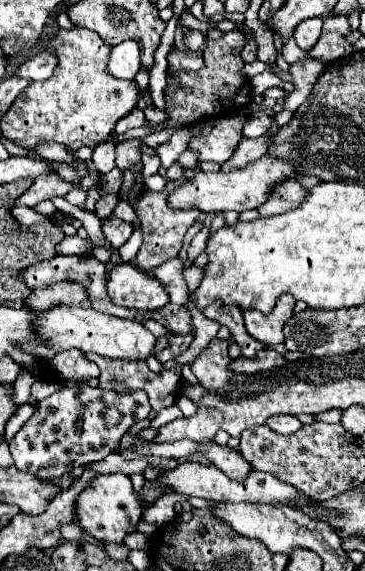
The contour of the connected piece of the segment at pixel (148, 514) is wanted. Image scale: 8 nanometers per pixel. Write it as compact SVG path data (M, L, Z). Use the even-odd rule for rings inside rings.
M171 493L171 495L163 495L157 503L149 505L143 513L143 521L155 523L155 525L163 525L163 523L171 523L175 519L175 511L173 511L173 503L185 503L189 497L183 493Z

